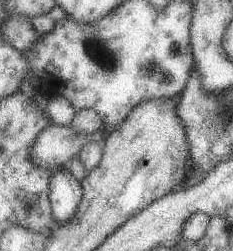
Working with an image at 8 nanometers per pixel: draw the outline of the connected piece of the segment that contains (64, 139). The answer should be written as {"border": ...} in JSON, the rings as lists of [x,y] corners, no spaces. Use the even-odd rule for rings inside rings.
{"border":[[[49,124],[34,137],[27,157],[33,164],[48,170],[57,169],[82,148],[86,141],[103,142],[107,129],[95,130],[81,135],[75,133],[68,125]]]}

